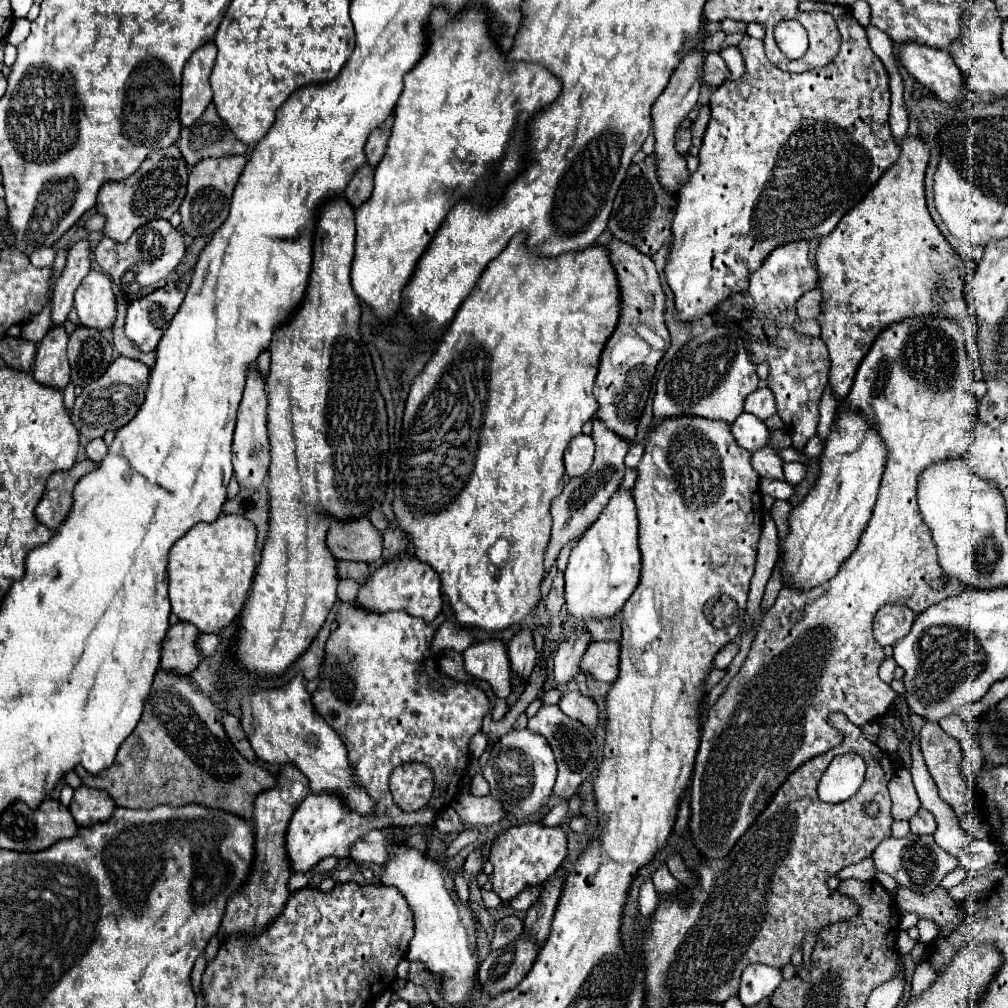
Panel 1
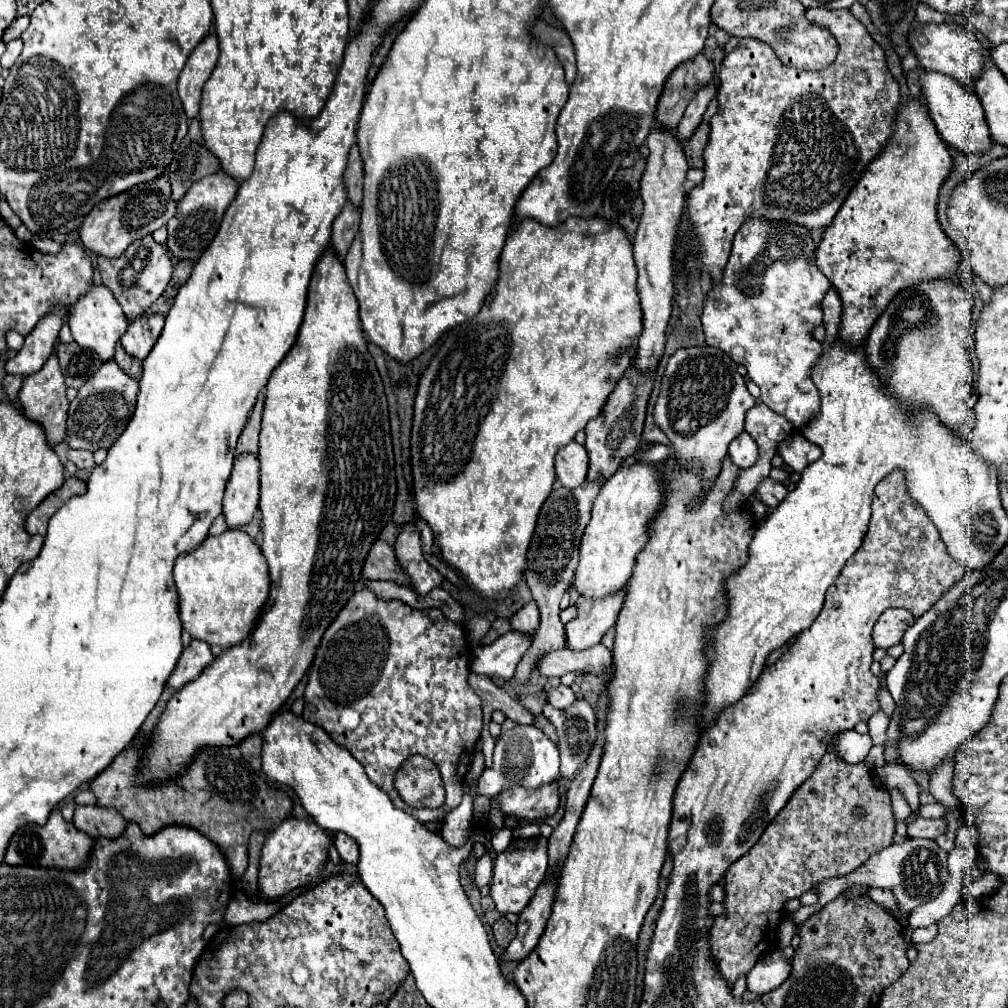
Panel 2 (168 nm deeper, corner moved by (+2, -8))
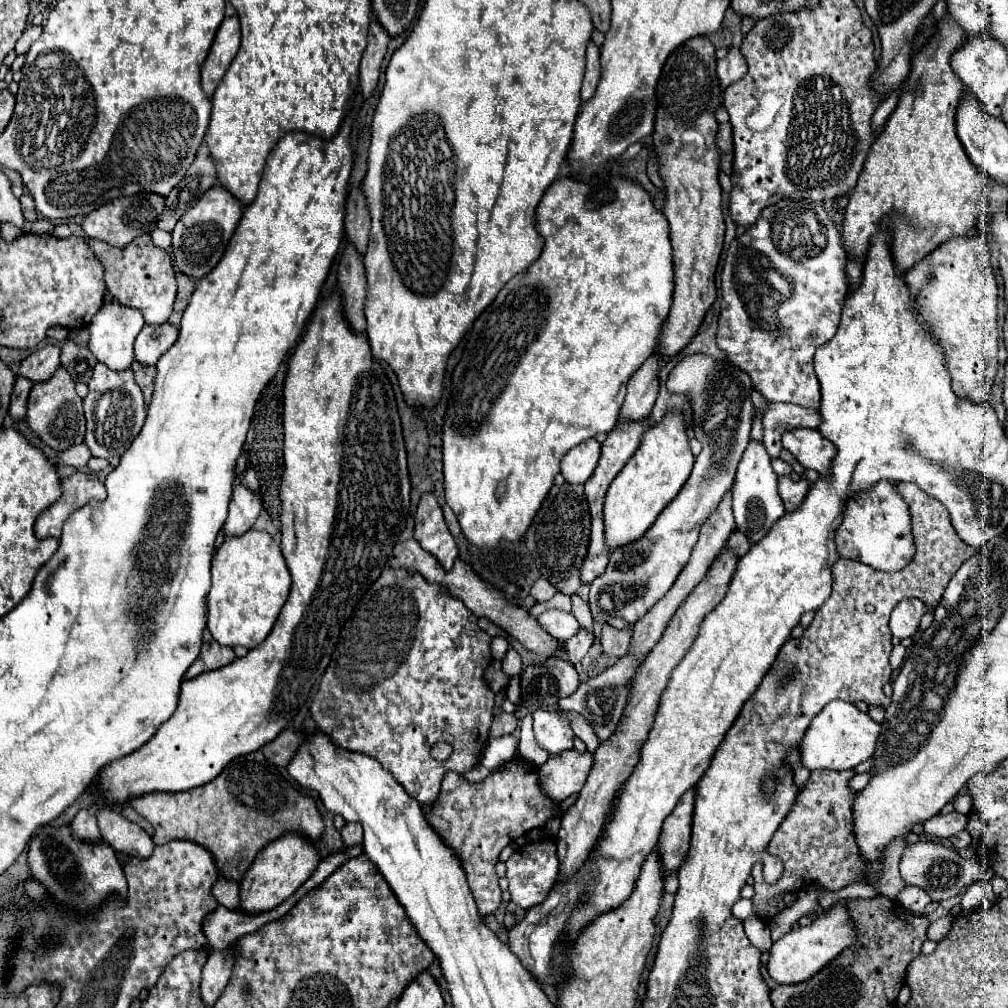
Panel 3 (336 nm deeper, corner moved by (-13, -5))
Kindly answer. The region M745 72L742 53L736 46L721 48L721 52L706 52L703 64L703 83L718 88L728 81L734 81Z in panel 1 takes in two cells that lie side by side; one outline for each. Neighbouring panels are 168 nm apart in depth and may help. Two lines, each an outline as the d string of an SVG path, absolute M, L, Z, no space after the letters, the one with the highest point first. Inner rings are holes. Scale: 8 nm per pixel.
M726 46L725 48L721 48L721 52L719 53L730 70L731 76L729 77L729 81L740 78L745 72L745 63L738 47Z
M706 52L703 64L703 83L718 88L729 81L730 70L720 53Z

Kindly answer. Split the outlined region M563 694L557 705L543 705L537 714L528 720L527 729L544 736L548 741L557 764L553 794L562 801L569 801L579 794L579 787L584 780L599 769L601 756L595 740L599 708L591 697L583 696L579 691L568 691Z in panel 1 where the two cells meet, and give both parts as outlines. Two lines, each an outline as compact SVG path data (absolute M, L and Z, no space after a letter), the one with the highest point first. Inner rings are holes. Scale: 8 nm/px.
M568 691L563 693L557 704L566 716L585 724L586 727L596 732L599 723L599 708L591 697L583 696L581 692Z
M543 705L533 718L528 720L527 729L544 736L552 748L557 764L557 779L553 794L562 801L569 801L579 794L579 787L584 780L599 769L601 756L596 745L595 733L592 733L585 724L570 718L557 705Z

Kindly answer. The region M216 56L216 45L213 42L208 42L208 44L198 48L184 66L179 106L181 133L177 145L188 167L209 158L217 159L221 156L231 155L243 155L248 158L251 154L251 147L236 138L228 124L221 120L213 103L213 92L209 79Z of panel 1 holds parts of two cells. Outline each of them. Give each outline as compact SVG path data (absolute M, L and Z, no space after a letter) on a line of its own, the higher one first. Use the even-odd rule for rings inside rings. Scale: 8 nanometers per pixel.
M208 42L198 48L184 66L181 78L181 102L179 122L181 129L189 128L198 117L213 103L213 92L210 86L210 74L217 56L217 48Z
M214 103L209 104L189 128L181 129L177 145L188 167L209 158L231 155L248 158L251 154L251 147L238 140L228 124L221 120Z

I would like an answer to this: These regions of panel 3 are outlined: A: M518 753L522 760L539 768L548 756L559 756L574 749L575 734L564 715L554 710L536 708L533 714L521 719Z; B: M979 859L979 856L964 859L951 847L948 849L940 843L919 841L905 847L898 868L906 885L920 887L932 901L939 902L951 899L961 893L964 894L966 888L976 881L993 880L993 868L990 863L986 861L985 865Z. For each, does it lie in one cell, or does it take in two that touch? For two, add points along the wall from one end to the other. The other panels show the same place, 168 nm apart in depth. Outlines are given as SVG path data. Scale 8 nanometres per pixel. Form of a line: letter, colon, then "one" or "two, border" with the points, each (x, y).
A: two, border (532, 715), (531, 727), (535, 743), (548, 755)
B: one

